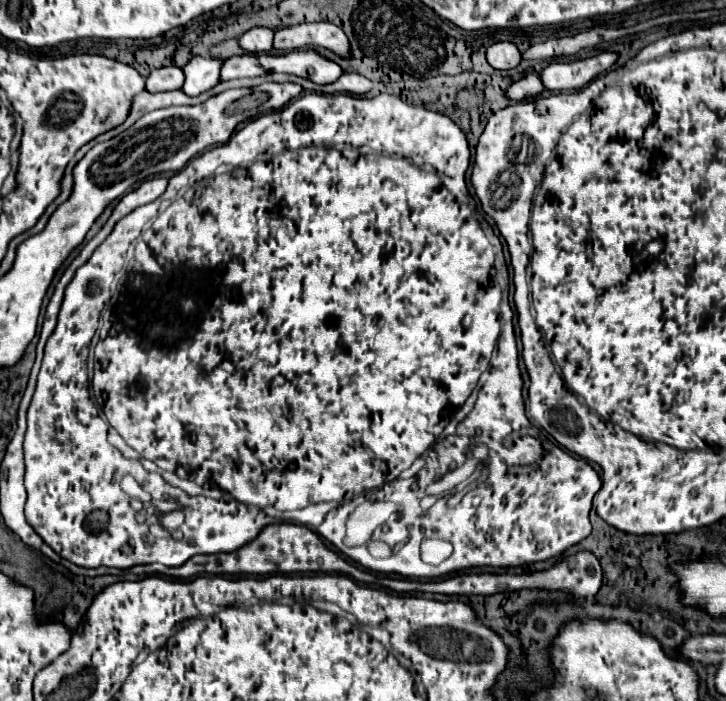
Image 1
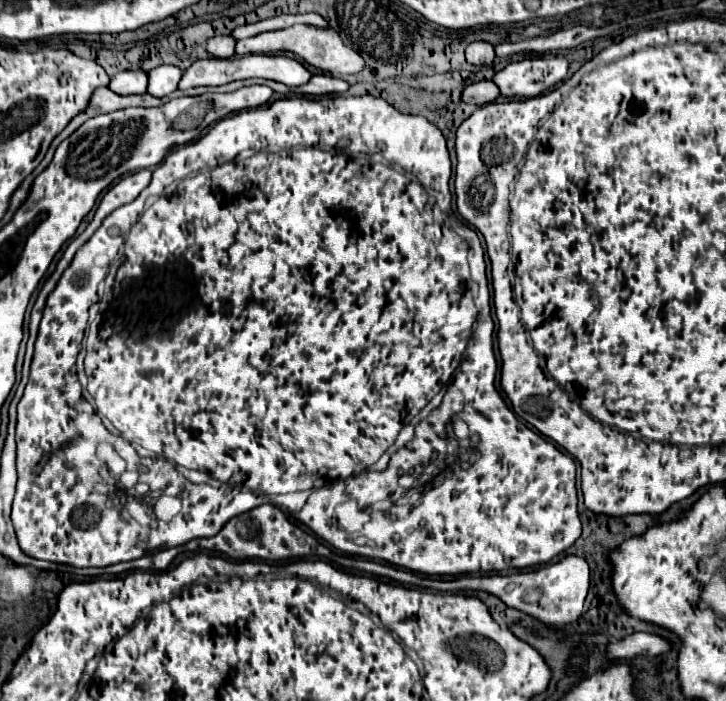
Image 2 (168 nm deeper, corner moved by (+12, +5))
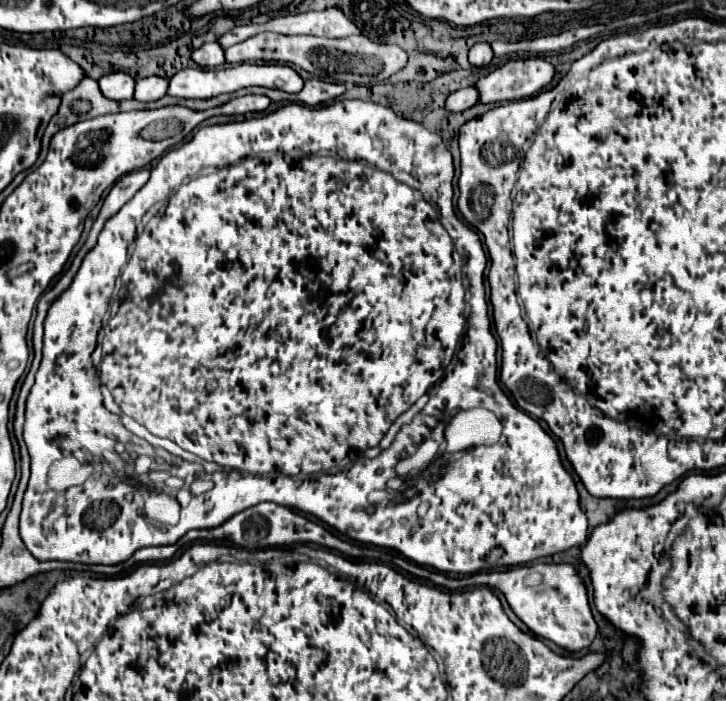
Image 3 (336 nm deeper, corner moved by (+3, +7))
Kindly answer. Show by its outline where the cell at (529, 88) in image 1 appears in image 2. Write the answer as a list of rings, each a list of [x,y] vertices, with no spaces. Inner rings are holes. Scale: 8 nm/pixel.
[[[480,81],[480,83],[472,83],[462,91],[462,103],[474,103],[474,105],[486,105],[492,103],[500,97],[500,91],[496,89],[494,83],[490,81]]]

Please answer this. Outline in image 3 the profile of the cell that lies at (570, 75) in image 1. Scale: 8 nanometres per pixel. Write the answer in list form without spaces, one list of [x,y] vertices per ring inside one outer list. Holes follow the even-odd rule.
[[[513,59],[499,69],[491,71],[487,77],[481,77],[475,85],[481,89],[481,103],[501,103],[511,99],[523,99],[539,93],[555,77],[555,67],[543,59]]]

